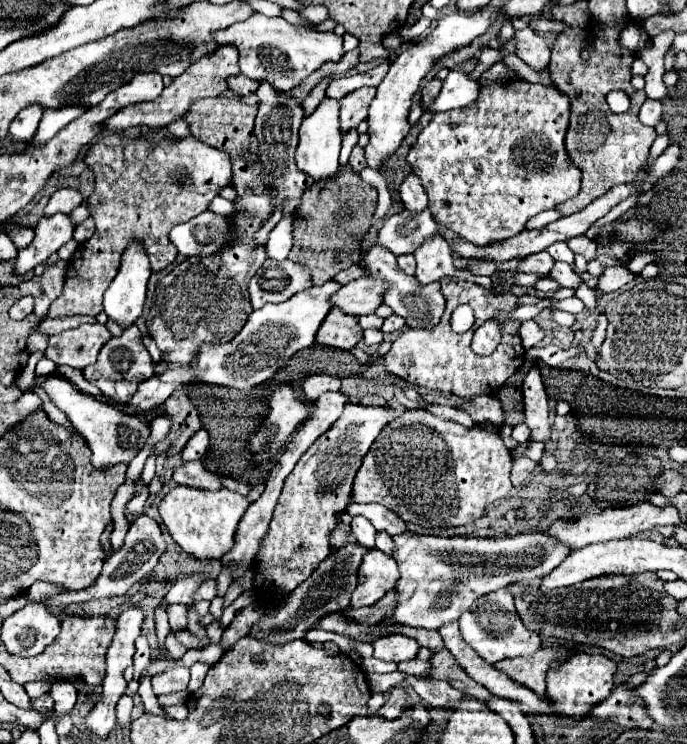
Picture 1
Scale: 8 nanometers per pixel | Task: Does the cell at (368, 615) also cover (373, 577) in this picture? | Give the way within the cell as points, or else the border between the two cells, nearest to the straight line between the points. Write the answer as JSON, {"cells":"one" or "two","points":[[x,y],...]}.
{"cells":"two","points":[[350,606],[355,609],[373,606],[381,597],[394,590]]}

